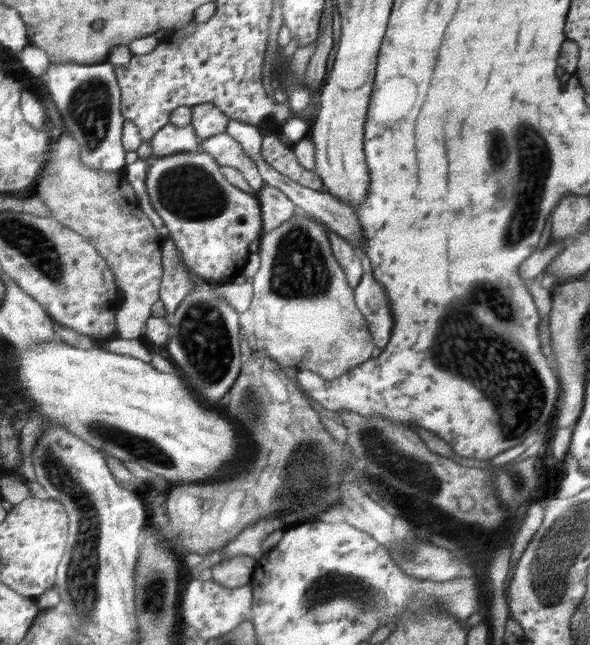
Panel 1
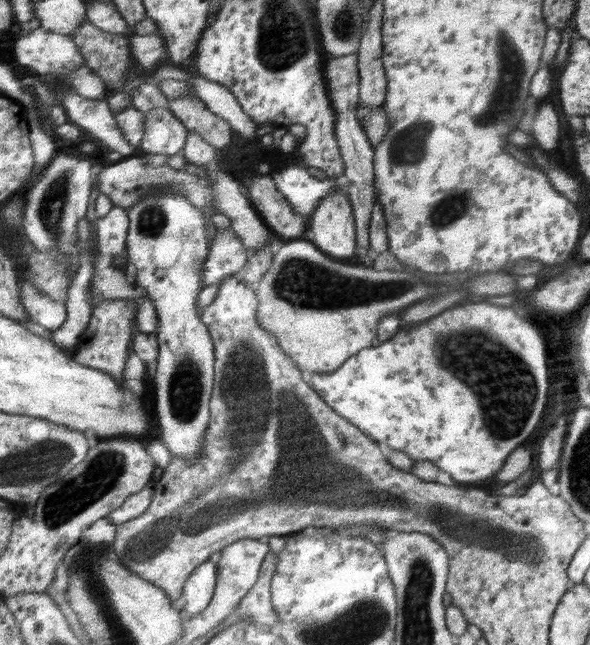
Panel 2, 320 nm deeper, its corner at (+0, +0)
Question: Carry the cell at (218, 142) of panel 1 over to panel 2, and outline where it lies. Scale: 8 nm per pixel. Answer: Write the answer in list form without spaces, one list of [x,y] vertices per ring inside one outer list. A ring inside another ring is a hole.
[[[152,108],[145,114],[140,150],[150,154],[166,154],[166,156],[178,154],[190,130],[168,109]]]

